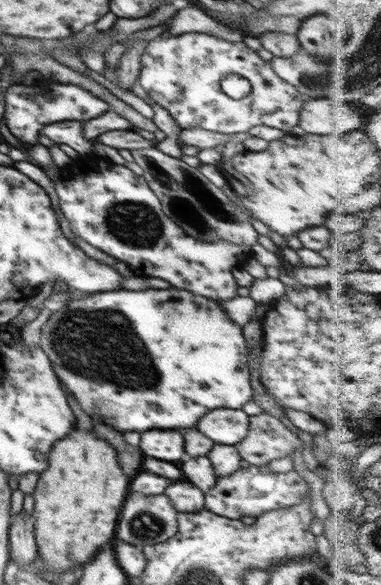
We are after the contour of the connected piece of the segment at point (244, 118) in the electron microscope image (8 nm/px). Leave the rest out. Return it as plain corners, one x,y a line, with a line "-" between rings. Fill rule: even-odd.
183,33
178,36
170,37
169,39
161,40
160,38
156,38
154,40
150,40
148,46
144,48
142,55
140,55
140,73
138,82
144,88
152,101
155,101
158,105
160,105
160,107
163,107
166,111
168,111
168,113
170,113
170,115
172,115
174,123
176,123
181,130
200,128
206,131
231,134
246,133
247,131
250,131
252,127
256,127
256,125
268,125
268,127
274,127
274,129
281,129
284,133
289,133
290,131
293,131
296,125
299,125
299,113
306,100
297,88
290,85
290,83
286,83
284,79
274,72
271,62
264,61
260,55
256,53
256,51
249,49
244,42
229,43
228,41
217,39
216,37
205,33
-
232,73
240,75
240,77
246,77
246,79
250,82
251,92
248,93
246,97
242,97
242,99
230,99
230,97
228,97
228,95
224,95
224,93
222,93
222,89
220,89
220,81
222,81
226,75
232,75

